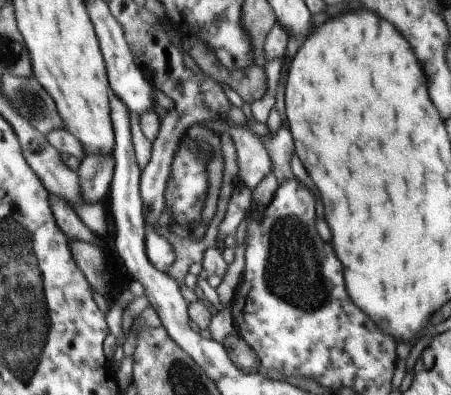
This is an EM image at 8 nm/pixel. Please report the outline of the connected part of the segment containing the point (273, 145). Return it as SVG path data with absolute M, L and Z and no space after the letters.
M288 120L282 122L281 128L272 139L267 140L266 136L258 137L263 141L269 153L278 184L280 185L285 179L293 178L294 174L291 172L290 158L294 153L294 138L292 137Z

